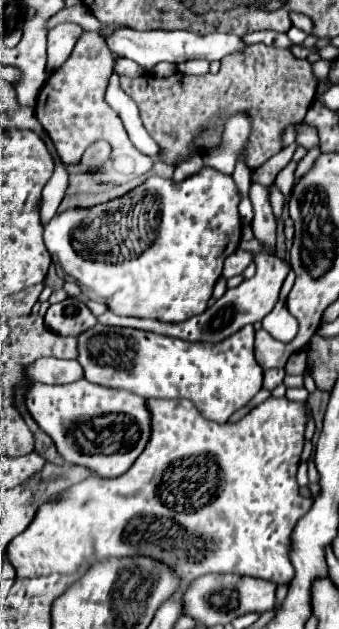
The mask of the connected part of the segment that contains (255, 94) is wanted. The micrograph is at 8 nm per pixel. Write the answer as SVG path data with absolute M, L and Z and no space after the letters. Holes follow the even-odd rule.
M264 43L251 44L245 52L239 50L239 54L225 56L221 60L221 70L217 74L185 76L185 74L177 72L169 80L167 78L125 78L125 76L121 76L121 88L137 102L137 106L141 110L143 126L151 134L151 138L159 144L159 148L161 148L159 154L161 154L161 160L165 164L177 166L177 164L185 162L191 156L189 148L191 148L193 142L195 142L197 150L209 152L211 148L215 148L221 142L221 132L223 132L226 120L233 114L237 114L237 112L243 112L249 118L252 118L252 128L249 140L243 146L239 156L245 156L245 164L251 170L257 170L271 156L281 152L281 148L283 148L283 142L281 142L283 132L291 124L297 124L297 122L301 122L305 118L305 112L307 112L309 104L315 98L317 84L319 84L319 80L313 74L311 62L297 60L291 54L291 50L265 46ZM181 108L219 108L221 110L221 118L224 119L219 118L219 110L181 110Z

